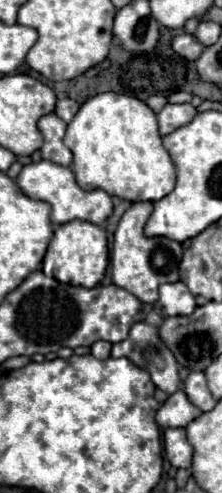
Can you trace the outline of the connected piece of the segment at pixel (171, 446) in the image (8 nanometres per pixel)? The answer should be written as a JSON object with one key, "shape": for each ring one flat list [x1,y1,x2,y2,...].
{"shape":[[165,429,163,439,169,463,177,469,189,469,193,459,193,447,187,441,185,429]]}

